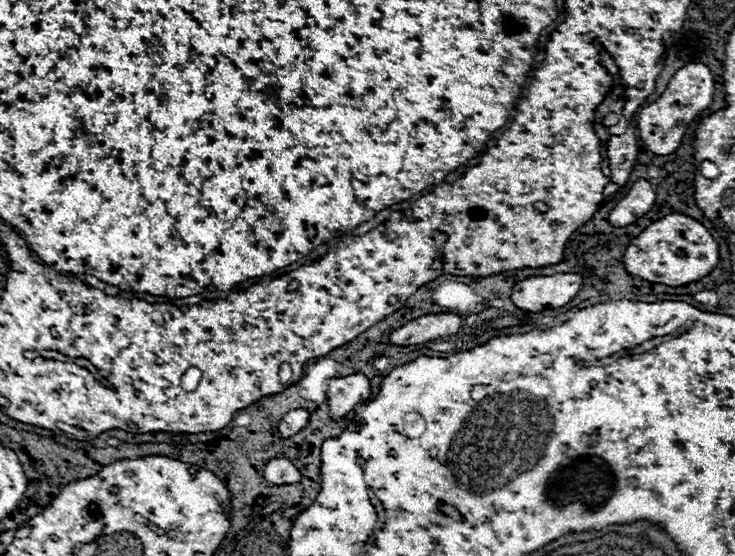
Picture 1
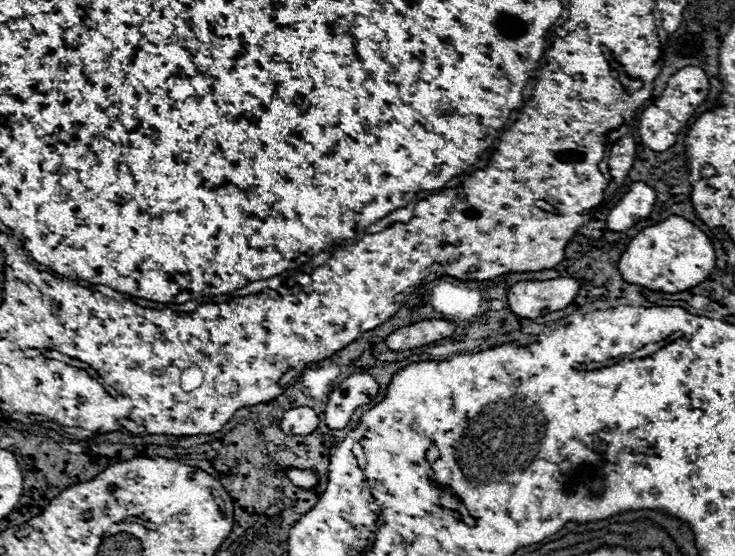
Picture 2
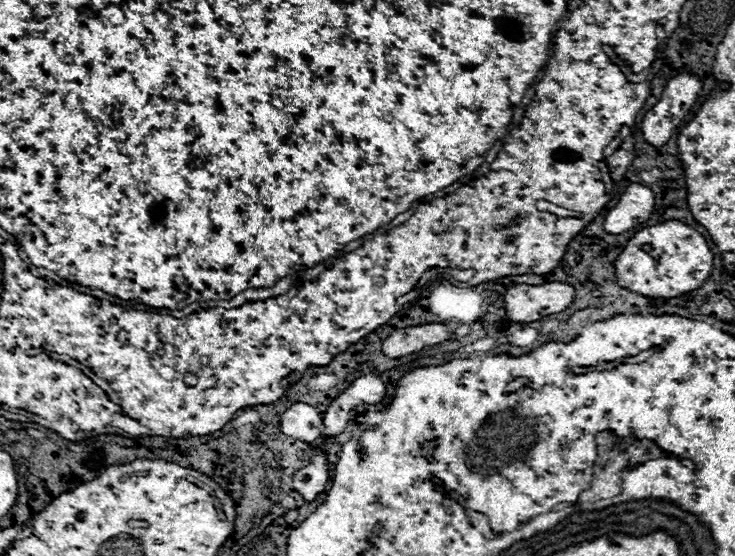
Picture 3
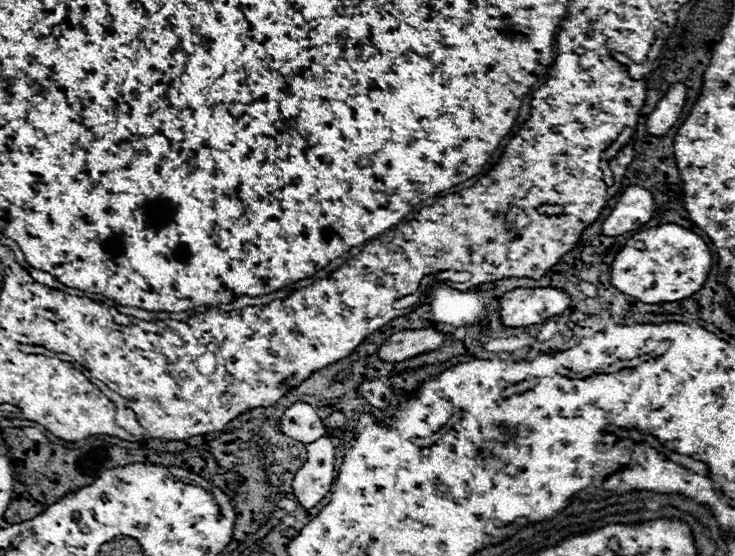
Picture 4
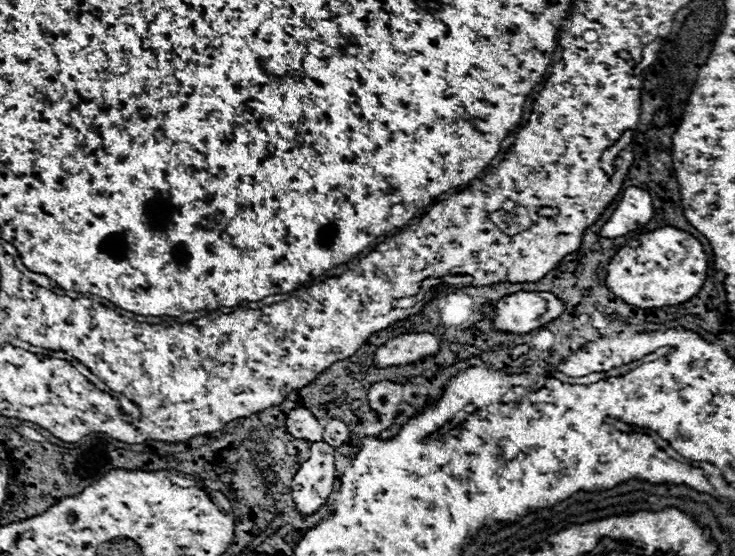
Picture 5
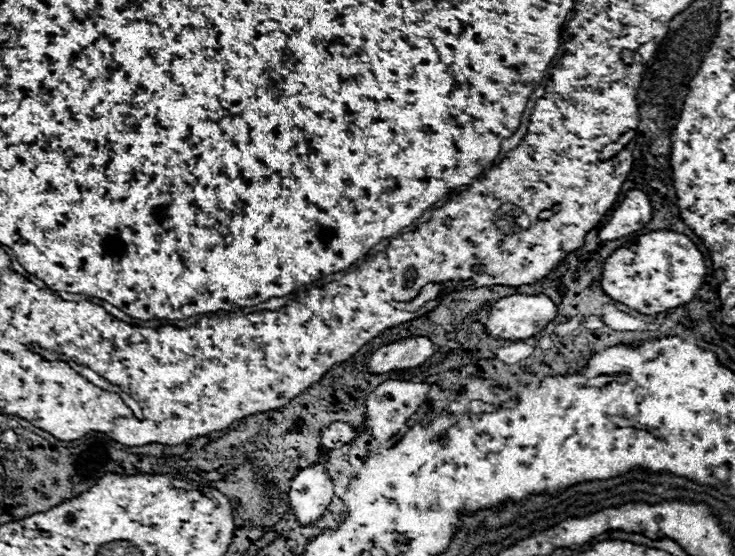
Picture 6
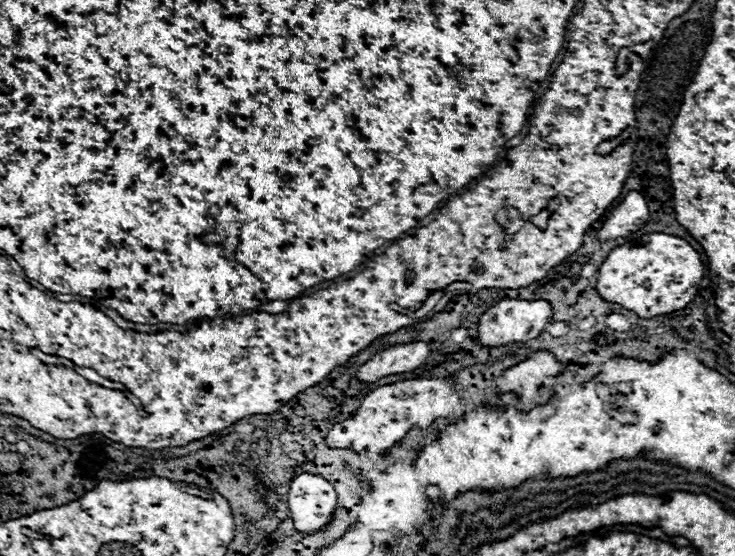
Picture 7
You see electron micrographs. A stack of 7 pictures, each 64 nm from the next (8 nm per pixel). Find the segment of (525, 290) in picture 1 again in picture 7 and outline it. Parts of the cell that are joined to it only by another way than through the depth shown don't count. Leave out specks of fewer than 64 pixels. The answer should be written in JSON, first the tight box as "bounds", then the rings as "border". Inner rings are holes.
{"bounds":[476,300,552,348],"border":[[[500,300],[496,306],[492,306],[488,312],[480,316],[478,322],[478,336],[476,342],[486,346],[486,348],[496,348],[496,346],[506,346],[512,342],[528,342],[540,336],[540,332],[546,328],[546,324],[552,318],[552,308],[546,300]]]}

